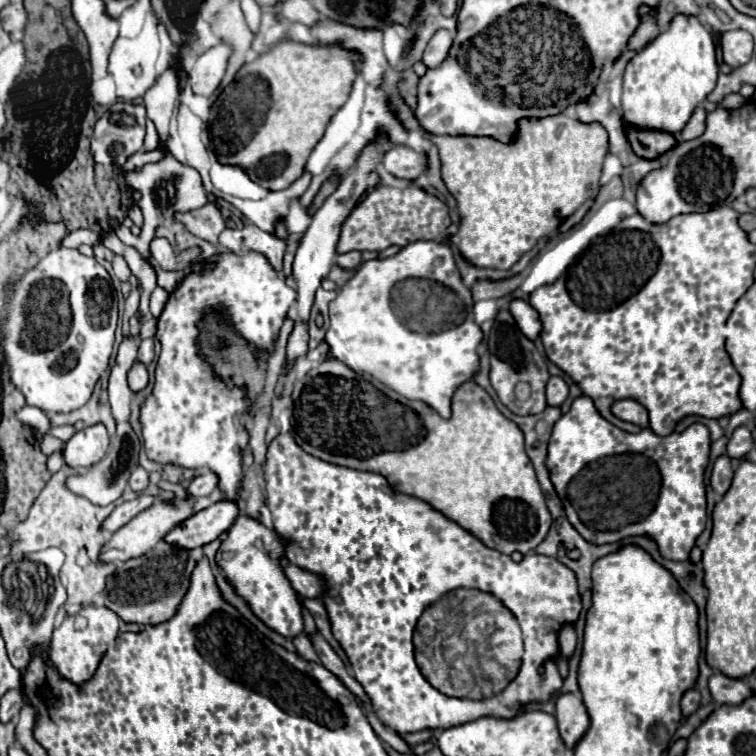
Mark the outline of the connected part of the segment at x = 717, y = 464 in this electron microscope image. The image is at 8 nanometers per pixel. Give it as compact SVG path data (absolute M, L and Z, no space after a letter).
M728 455L718 457L718 459L714 461L714 465L712 465L712 475L710 475L710 485L712 485L712 489L714 489L718 495L724 495L724 493L730 489L732 477L734 477L734 471L732 471L732 465L730 465L730 457L728 457Z

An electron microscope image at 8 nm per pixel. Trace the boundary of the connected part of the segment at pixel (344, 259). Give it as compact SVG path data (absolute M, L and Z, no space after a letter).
M348 251L348 255L338 255L336 263L344 269L356 269L360 265L360 251Z

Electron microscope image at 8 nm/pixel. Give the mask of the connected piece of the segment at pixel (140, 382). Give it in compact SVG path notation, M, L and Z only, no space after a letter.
M136 363L136 365L130 369L130 373L128 373L128 385L130 385L130 389L132 389L134 393L142 391L142 389L148 385L148 371L146 371L146 367L144 367L142 363Z

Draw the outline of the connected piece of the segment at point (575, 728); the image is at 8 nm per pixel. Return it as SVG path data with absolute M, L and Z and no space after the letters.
M576 693L560 695L556 701L556 719L560 737L568 749L576 747L576 743L584 737L584 731L590 727L588 711L582 703L582 697Z

